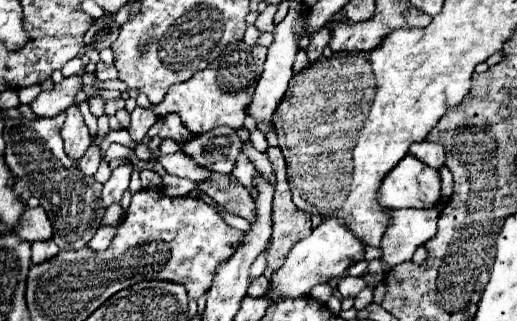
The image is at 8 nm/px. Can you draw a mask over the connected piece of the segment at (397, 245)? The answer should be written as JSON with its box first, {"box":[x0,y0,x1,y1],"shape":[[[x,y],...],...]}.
{"box":[380,210,438,272],"shape":[[[390,210],[390,226],[382,238],[380,250],[382,250],[382,268],[384,272],[392,270],[396,264],[402,264],[412,258],[414,250],[426,240],[430,240],[436,234],[436,220],[438,210]]]}

